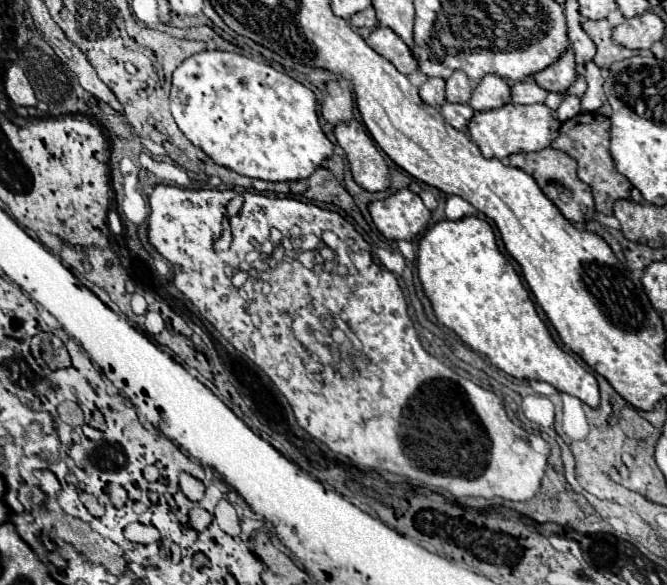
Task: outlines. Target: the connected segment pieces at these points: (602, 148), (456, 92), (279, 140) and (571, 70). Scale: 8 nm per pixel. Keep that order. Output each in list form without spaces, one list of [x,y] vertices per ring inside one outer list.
[[[595,111],[579,113],[573,119],[561,123],[559,137],[551,145],[555,149],[567,151],[577,161],[579,179],[585,181],[593,189],[597,211],[605,213],[605,215],[613,213],[615,199],[629,199],[629,187],[631,187],[629,179],[625,175],[621,175],[613,165],[613,157],[609,151],[609,131],[611,131],[611,123],[607,117],[603,117]]]
[[[455,71],[449,79],[447,79],[447,101],[451,103],[469,103],[473,93],[473,85],[467,79],[467,75],[463,75],[463,71]]]
[[[201,51],[185,59],[173,73],[171,113],[183,135],[203,149],[217,165],[263,181],[307,179],[325,159],[333,155],[333,143],[325,137],[317,119],[317,99],[311,89],[239,53]]]
[[[567,51],[567,55],[563,55],[563,59],[559,59],[559,63],[553,63],[551,67],[535,73],[535,83],[539,87],[543,87],[545,91],[563,95],[571,87],[575,77],[577,77],[575,57],[573,57],[573,51]]]

